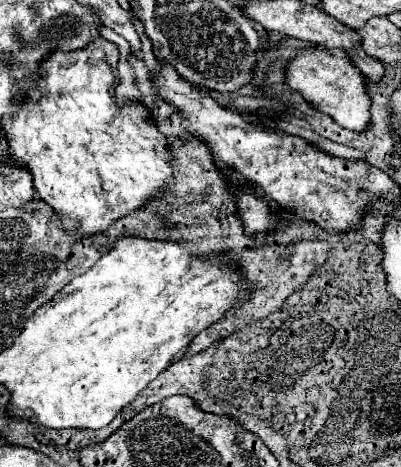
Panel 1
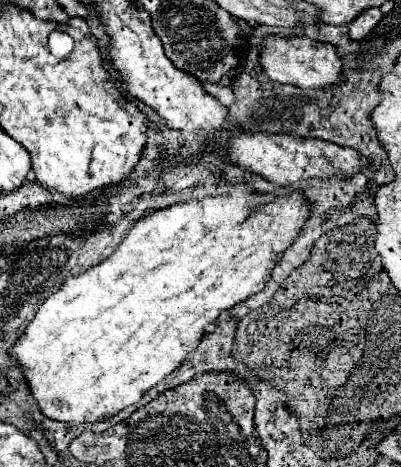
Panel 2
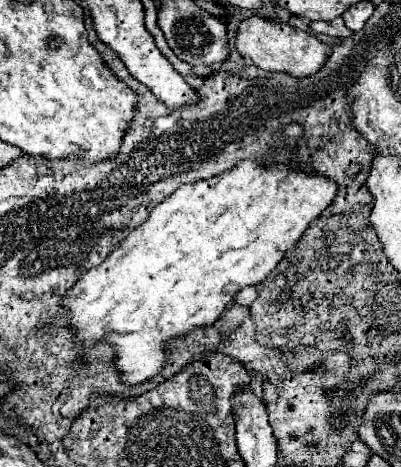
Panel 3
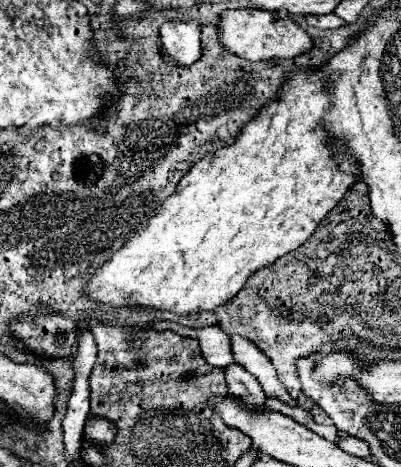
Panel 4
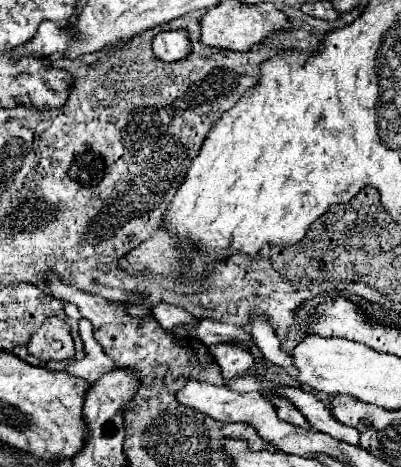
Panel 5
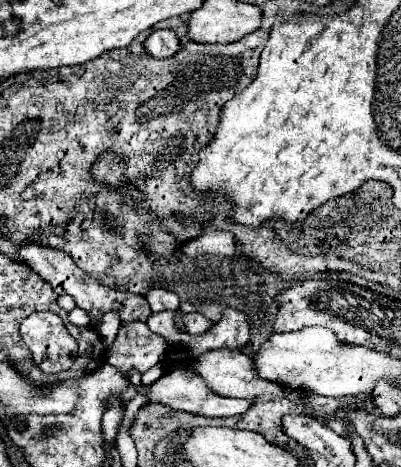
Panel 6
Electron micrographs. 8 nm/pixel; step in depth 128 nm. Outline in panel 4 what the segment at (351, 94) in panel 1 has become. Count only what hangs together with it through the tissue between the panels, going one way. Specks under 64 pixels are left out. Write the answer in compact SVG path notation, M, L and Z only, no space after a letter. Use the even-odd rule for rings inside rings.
M236 8L224 10L218 18L218 40L228 52L246 60L266 60L266 58L294 58L312 48L310 36L296 26L290 16L276 10L256 10L256 8Z

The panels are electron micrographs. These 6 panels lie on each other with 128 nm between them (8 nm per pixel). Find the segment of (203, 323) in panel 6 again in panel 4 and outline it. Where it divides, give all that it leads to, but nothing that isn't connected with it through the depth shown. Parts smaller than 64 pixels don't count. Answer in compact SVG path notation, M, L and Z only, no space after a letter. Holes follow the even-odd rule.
M230 336L230 344L232 344L234 358L250 374L256 376L256 380L260 382L266 398L278 398L286 406L292 406L292 408L298 406L292 400L292 396L288 396L284 384L280 384L280 378L276 376L276 370L272 368L272 362L268 360L268 356L264 356L264 352L260 352L260 348L256 348L256 344L252 344L250 340L244 340L242 336Z

